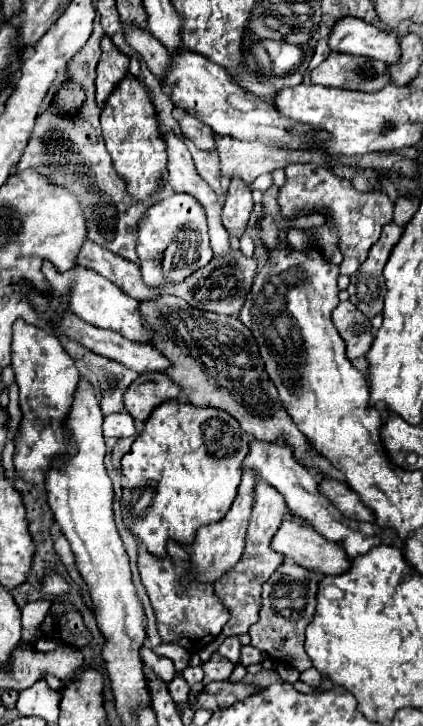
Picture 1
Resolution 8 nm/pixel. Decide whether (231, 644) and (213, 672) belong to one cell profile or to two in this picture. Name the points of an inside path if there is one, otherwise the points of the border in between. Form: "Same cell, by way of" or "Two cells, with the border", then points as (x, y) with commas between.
Two cells, with the border (217, 653), (219, 653), (221, 656), (223, 656), (224, 659), (229, 660), (229, 662), (232, 662), (235, 665)

